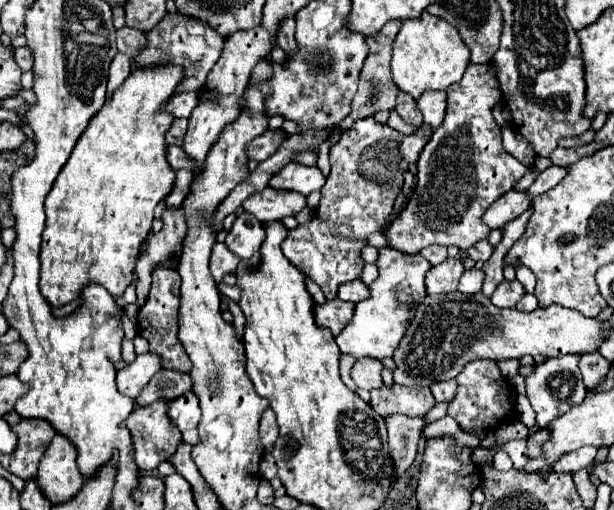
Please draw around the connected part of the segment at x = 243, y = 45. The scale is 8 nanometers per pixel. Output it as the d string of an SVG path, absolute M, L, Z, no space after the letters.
M261 25L253 27L253 29L247 29L247 31L237 31L237 33L227 37L223 53L221 53L221 59L211 69L203 89L199 91L201 99L199 99L197 107L193 109L193 113L189 117L189 129L185 133L183 149L185 149L185 153L189 153L199 163L199 167L203 165L209 147L217 141L221 129L227 123L231 123L231 121L235 121L239 117L239 113L241 113L239 99L245 93L245 87L249 83L249 77L251 77L251 69L255 67L255 63L261 57L265 57L269 53L271 47L273 47L271 37L269 37L269 33L265 29L261 29Z

